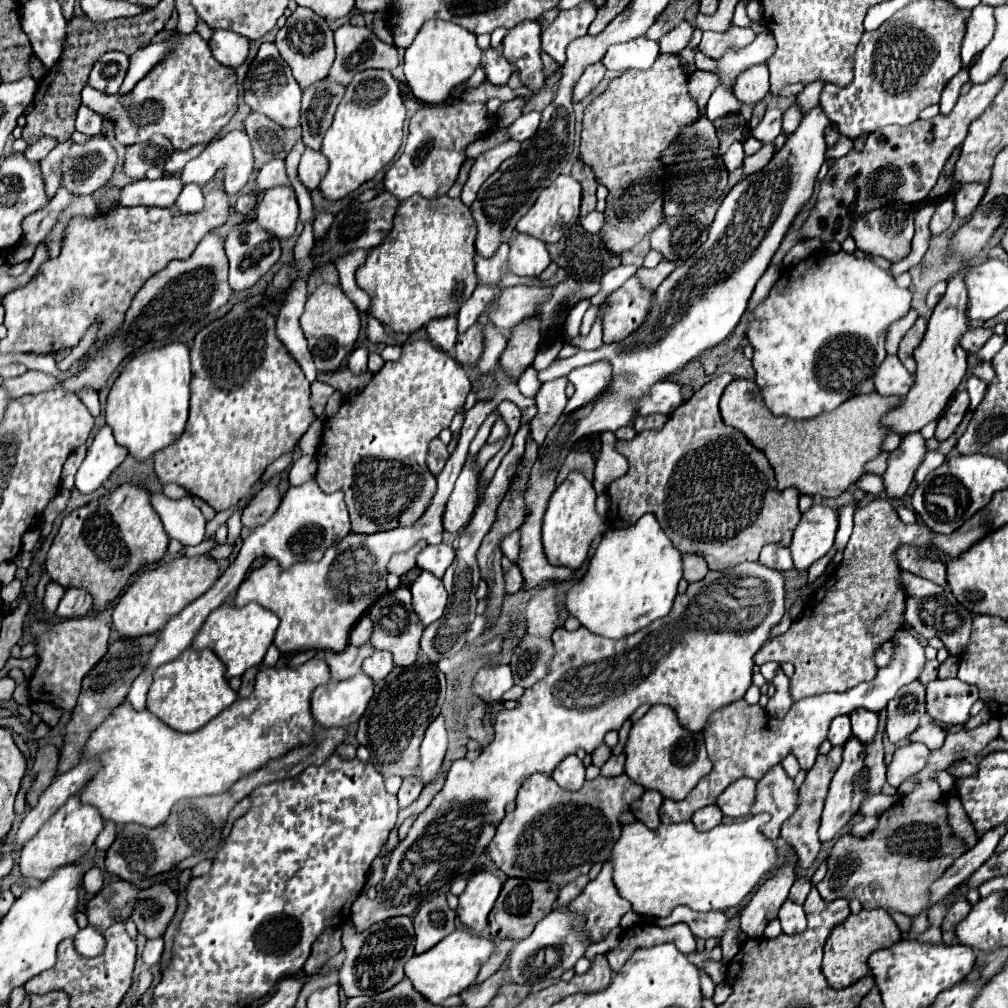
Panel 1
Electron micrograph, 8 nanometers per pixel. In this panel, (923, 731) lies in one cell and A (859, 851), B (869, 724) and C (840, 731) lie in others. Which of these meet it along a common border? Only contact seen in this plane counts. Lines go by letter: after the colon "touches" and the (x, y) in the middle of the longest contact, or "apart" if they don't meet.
A: touches (941, 745)
B: apart
C: apart

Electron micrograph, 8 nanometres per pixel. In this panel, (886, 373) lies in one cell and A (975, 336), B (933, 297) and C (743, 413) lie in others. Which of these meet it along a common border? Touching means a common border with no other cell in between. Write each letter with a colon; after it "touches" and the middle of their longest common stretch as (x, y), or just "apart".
A: apart
B: apart
C: touches (887, 395)

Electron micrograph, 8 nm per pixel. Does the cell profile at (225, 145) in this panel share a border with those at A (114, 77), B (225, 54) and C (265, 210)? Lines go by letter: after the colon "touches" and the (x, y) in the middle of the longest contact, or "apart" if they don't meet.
A: apart
B: apart
C: apart

